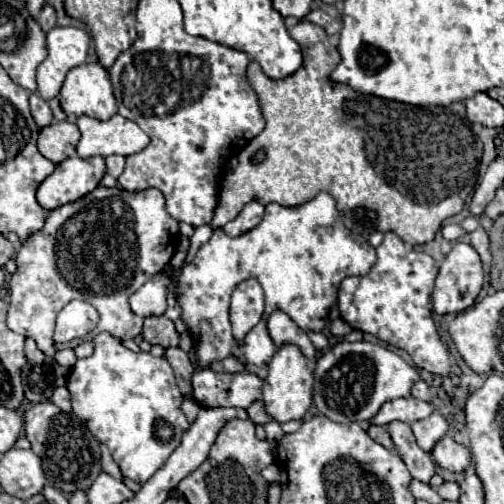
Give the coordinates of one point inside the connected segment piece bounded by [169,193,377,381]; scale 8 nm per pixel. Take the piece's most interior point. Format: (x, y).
(300, 254)

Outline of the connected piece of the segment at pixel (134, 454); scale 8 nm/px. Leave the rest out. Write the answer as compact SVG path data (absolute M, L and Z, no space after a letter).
M99 333L93 339L93 355L79 359L67 379L75 415L87 423L97 441L103 441L123 477L145 483L153 477L167 457L179 447L189 421L181 411L183 395L177 387L173 369L165 357L133 353L123 347L119 337Z

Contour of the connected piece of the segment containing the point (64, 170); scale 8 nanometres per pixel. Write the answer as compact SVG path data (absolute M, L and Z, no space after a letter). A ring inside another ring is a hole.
M77 155L67 157L65 161L61 161L55 171L39 185L37 189L37 201L45 211L53 211L65 203L77 201L81 197L85 197L87 193L91 193L103 179L105 175L105 159L103 157L89 157L89 159L81 159Z

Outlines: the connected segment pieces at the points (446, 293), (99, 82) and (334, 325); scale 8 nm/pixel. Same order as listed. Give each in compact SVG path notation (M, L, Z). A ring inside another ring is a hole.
M455 243L451 253L443 259L439 273L437 273L437 281L435 281L435 289L433 289L433 311L439 315L447 315L447 313L461 313L467 307L471 307L475 303L475 297L479 295L483 285L483 267L481 267L481 259L477 255L477 251L469 245L469 243Z
M99 63L73 67L65 77L59 101L67 115L89 115L105 121L117 113L109 73Z
M341 318L331 321L328 329L330 333L335 336L344 336L353 330L353 328Z

